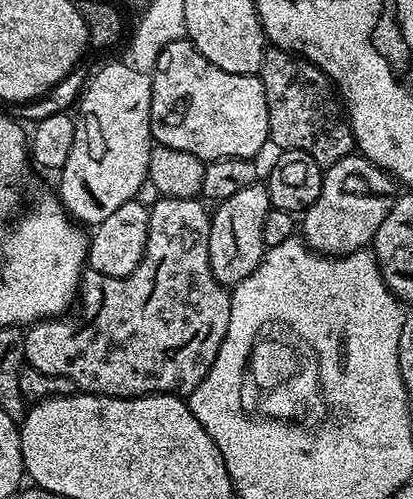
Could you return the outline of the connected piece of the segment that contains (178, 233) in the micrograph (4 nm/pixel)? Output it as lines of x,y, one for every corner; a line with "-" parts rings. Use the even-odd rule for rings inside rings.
161,197
155,198
156,202
151,202
148,211
148,242
146,243
146,251
142,255
142,259
138,263
138,267
134,267
134,271
130,275
125,277
107,277
102,275
98,271
94,271
90,268
85,268
83,277
80,278
80,292
71,308
71,310
59,317
49,317
47,321
38,321
27,326
24,335
24,359
25,362
31,368
38,371
46,371
46,375
58,375
59,377
65,377
66,379
74,379
77,390
85,393
97,393
99,397
144,397
147,393
171,393
173,395
187,395
193,393
197,387
202,383
202,379
206,379
206,375
210,371
210,367
214,363
214,359
218,355
218,347
222,347
222,339
226,335
226,327
230,327
230,303
232,302
231,292
225,286
221,285
217,281
214,271
210,267
210,251
208,250
208,226
206,222
209,220
209,210
206,208
203,200
187,197
186,199
178,199
177,197

